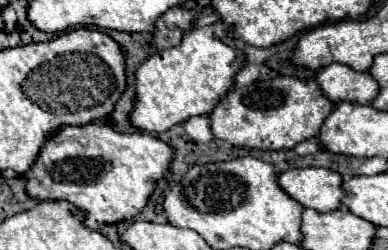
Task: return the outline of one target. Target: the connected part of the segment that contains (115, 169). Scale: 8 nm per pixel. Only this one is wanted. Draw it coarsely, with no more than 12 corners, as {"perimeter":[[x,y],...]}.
{"perimeter":[[111,123],[63,127],[27,193],[85,225],[129,221],[175,149]]}

